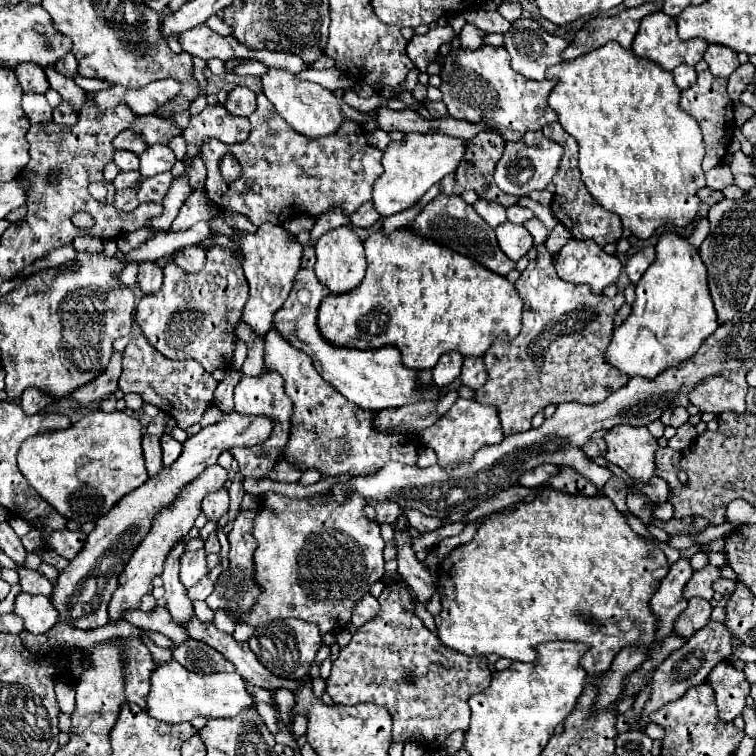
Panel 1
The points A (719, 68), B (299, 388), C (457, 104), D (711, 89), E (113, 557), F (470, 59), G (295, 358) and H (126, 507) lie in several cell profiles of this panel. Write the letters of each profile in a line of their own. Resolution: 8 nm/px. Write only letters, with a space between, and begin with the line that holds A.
A
B G
C F
D
E H

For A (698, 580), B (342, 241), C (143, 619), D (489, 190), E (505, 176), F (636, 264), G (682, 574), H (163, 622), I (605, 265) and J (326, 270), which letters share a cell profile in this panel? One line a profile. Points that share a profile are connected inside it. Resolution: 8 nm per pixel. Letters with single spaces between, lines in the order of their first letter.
A
B J
C H
D
E
F
G
I

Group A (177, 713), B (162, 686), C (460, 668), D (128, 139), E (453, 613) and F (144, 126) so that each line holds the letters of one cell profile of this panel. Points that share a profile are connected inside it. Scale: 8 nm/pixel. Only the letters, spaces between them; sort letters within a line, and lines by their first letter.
A B
C
D
E
F

